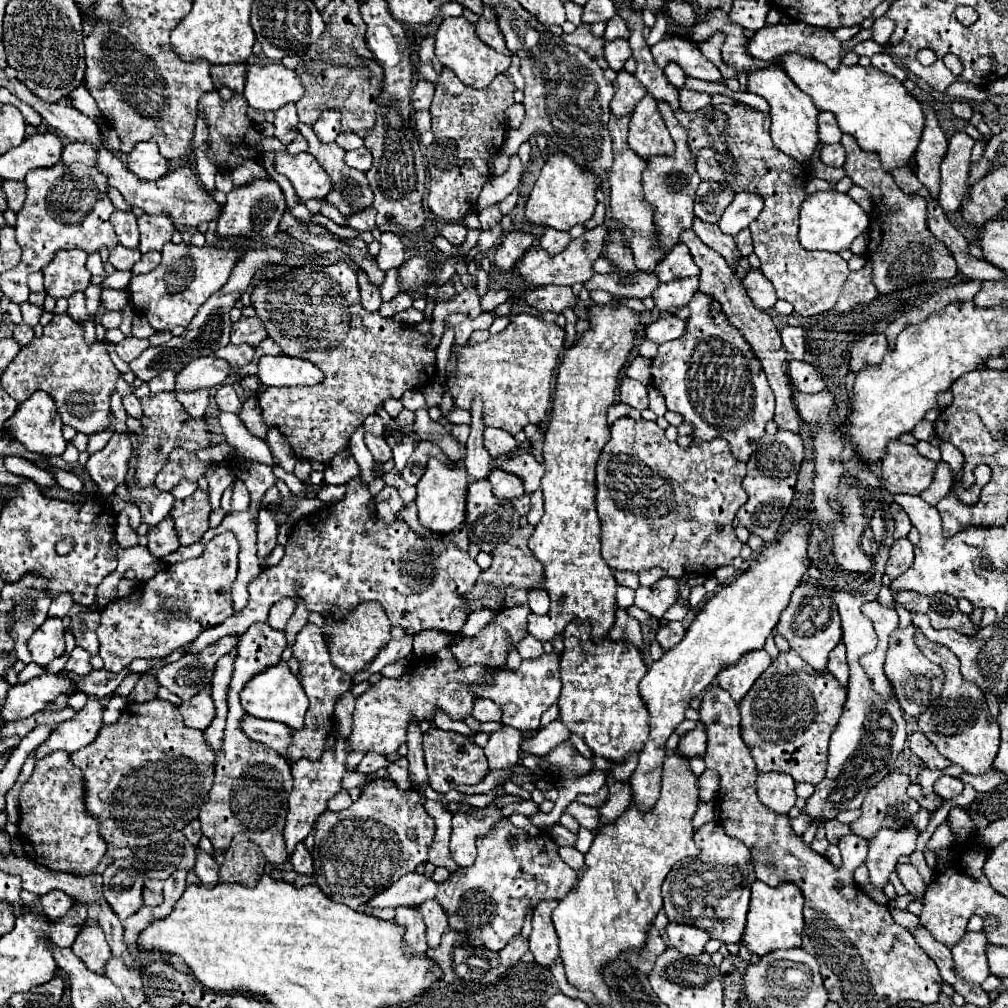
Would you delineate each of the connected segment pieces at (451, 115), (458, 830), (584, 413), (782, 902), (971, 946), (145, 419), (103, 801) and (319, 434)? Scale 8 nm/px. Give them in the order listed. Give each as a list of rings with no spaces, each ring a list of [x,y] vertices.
[[[442,69],[430,105],[434,141],[426,151],[430,173],[428,207],[438,219],[454,223],[476,207],[478,195],[490,179],[488,159],[504,145],[508,127],[504,111],[514,103],[514,91],[514,83],[504,73],[496,75],[486,89],[474,89],[466,87],[450,69]]]
[[[492,803],[486,805],[486,819],[478,821],[468,813],[468,805],[462,805],[462,811],[452,817],[452,837],[450,853],[460,867],[468,867],[476,861],[476,837],[486,835],[490,827],[500,819],[500,809]]]
[[[612,305],[592,307],[590,311],[590,327],[564,355],[558,377],[556,377],[556,391],[554,391],[554,407],[550,425],[546,429],[546,441],[544,441],[544,467],[546,473],[542,477],[542,491],[544,491],[544,515],[540,523],[536,525],[532,537],[530,537],[530,549],[538,557],[538,561],[544,565],[544,583],[550,593],[552,607],[548,615],[538,616],[532,612],[528,616],[527,631],[540,641],[554,639],[556,633],[562,633],[564,627],[584,617],[592,623],[592,639],[594,643],[600,643],[608,631],[614,625],[616,615],[616,579],[612,569],[606,565],[606,561],[600,555],[600,519],[596,515],[596,483],[594,483],[594,471],[596,461],[602,451],[602,447],[610,439],[610,429],[606,423],[606,409],[616,403],[616,379],[626,363],[626,357],[632,349],[632,341],[636,335],[636,329],[640,327],[640,313],[626,309],[624,305],[618,305],[616,309]]]
[[[754,881],[742,943],[748,947],[748,951],[756,955],[766,955],[774,949],[800,947],[802,929],[804,929],[802,907],[804,907],[804,895],[794,883],[782,881],[778,887],[768,887],[764,881]]]
[[[968,931],[962,937],[962,941],[951,948],[956,975],[968,983],[982,985],[984,979],[990,975],[984,951],[986,951],[986,935],[982,931],[978,933]]]
[[[172,391],[148,395],[148,397],[140,399],[140,403],[142,403],[142,411],[144,411],[144,415],[140,419],[144,425],[144,431],[138,433],[138,439],[142,443],[140,459],[138,459],[138,479],[146,487],[146,485],[154,483],[154,477],[166,465],[172,449],[176,449],[176,447],[182,447],[186,451],[204,449],[210,445],[210,437],[208,437],[206,423],[202,419],[190,419],[190,415],[186,415],[184,407],[178,403],[178,399]]]
[[[152,699],[152,701],[146,701],[146,703],[130,703],[126,705],[126,709],[122,711],[120,719],[112,725],[102,725],[102,729],[98,731],[98,737],[88,745],[88,747],[82,747],[78,753],[72,753],[70,755],[70,761],[82,769],[84,773],[84,805],[86,805],[86,811],[98,819],[98,829],[100,829],[100,835],[102,839],[110,845],[110,847],[144,847],[144,845],[152,845],[160,839],[164,839],[168,833],[172,831],[182,831],[190,821],[198,819],[200,815],[200,807],[202,803],[206,803],[206,797],[214,785],[214,763],[216,763],[216,755],[214,755],[214,749],[206,743],[204,739],[204,733],[196,731],[196,729],[186,729],[184,723],[182,723],[182,715],[180,715],[180,709],[178,705],[172,705],[170,701],[164,701],[164,699]]]
[[[346,261],[324,267],[302,265],[290,269],[278,279],[258,281],[252,289],[252,307],[268,335],[286,355],[308,359],[324,373],[320,385],[268,387],[258,397],[262,421],[268,429],[276,427],[288,439],[298,459],[330,463],[334,455],[348,449],[352,433],[364,423],[364,419],[382,411],[386,399],[400,399],[410,389],[424,389],[432,385],[436,377],[436,349],[428,349],[432,333],[424,335],[416,331],[416,327],[404,325],[394,317],[382,317],[378,312],[362,309],[356,271]]]

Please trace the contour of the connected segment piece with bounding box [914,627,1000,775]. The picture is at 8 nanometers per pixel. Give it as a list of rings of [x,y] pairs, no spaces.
[[[914,627],[914,629],[916,629],[914,641],[920,647],[920,651],[930,661],[942,665],[944,671],[946,671],[946,681],[944,681],[942,695],[934,701],[934,705],[926,713],[922,713],[918,717],[920,731],[932,741],[932,745],[938,749],[938,753],[942,753],[954,765],[960,765],[966,773],[980,775],[980,773],[990,771],[992,763],[994,763],[994,757],[998,753],[998,745],[1000,745],[1000,729],[990,717],[984,693],[978,687],[974,687],[972,683],[966,683],[962,679],[958,659],[948,647],[930,641],[920,631],[920,627]]]

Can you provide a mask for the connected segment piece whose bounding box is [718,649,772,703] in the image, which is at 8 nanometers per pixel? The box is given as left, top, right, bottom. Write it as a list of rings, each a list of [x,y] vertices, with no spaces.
[[[764,649],[750,651],[742,655],[734,667],[726,667],[726,671],[718,673],[718,685],[726,689],[736,703],[740,703],[760,673],[770,665],[770,661],[772,659]]]

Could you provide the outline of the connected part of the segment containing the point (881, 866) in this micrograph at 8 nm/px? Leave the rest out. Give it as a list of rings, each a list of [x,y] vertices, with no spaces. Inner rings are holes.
[[[910,825],[900,831],[880,829],[870,839],[870,851],[866,857],[866,867],[870,871],[870,883],[878,889],[890,881],[890,873],[898,863],[900,855],[910,855],[916,849],[916,827]]]

